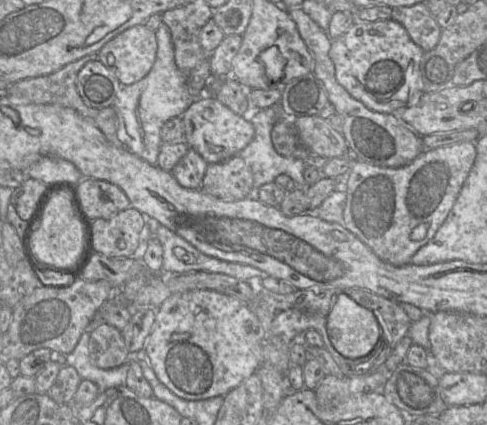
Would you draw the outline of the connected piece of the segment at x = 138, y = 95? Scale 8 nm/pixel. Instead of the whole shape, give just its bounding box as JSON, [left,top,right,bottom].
[112,23,197,165]

